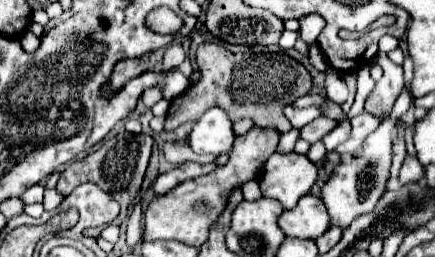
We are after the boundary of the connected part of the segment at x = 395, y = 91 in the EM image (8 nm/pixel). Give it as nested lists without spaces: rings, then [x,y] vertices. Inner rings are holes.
[[[379,51],[375,55],[375,63],[383,69],[383,77],[375,85],[373,93],[367,97],[365,109],[375,115],[383,115],[383,119],[385,119],[385,117],[389,117],[391,107],[393,107],[395,99],[399,97],[399,91],[403,91],[403,87],[405,87],[403,67],[395,65],[383,51]]]

